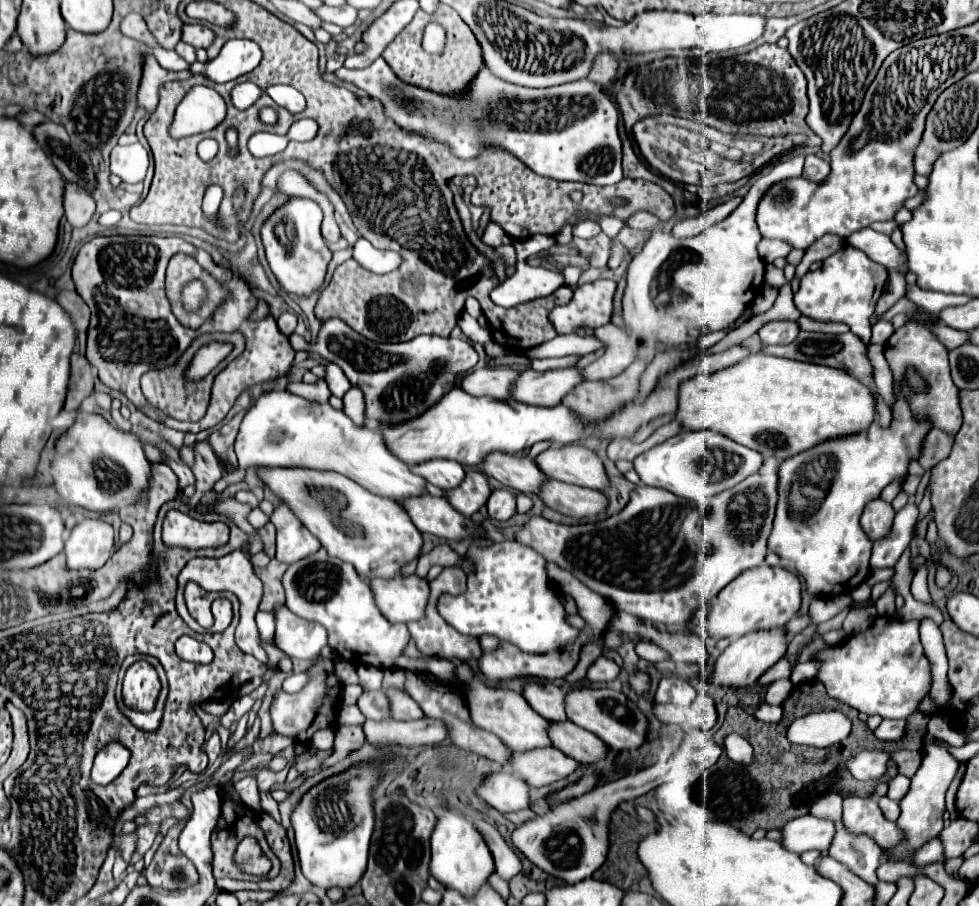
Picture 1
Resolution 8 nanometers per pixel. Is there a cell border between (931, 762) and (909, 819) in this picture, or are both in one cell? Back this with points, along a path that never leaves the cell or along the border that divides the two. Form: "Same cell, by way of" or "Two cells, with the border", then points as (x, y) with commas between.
Same cell, by way of (917, 807)

